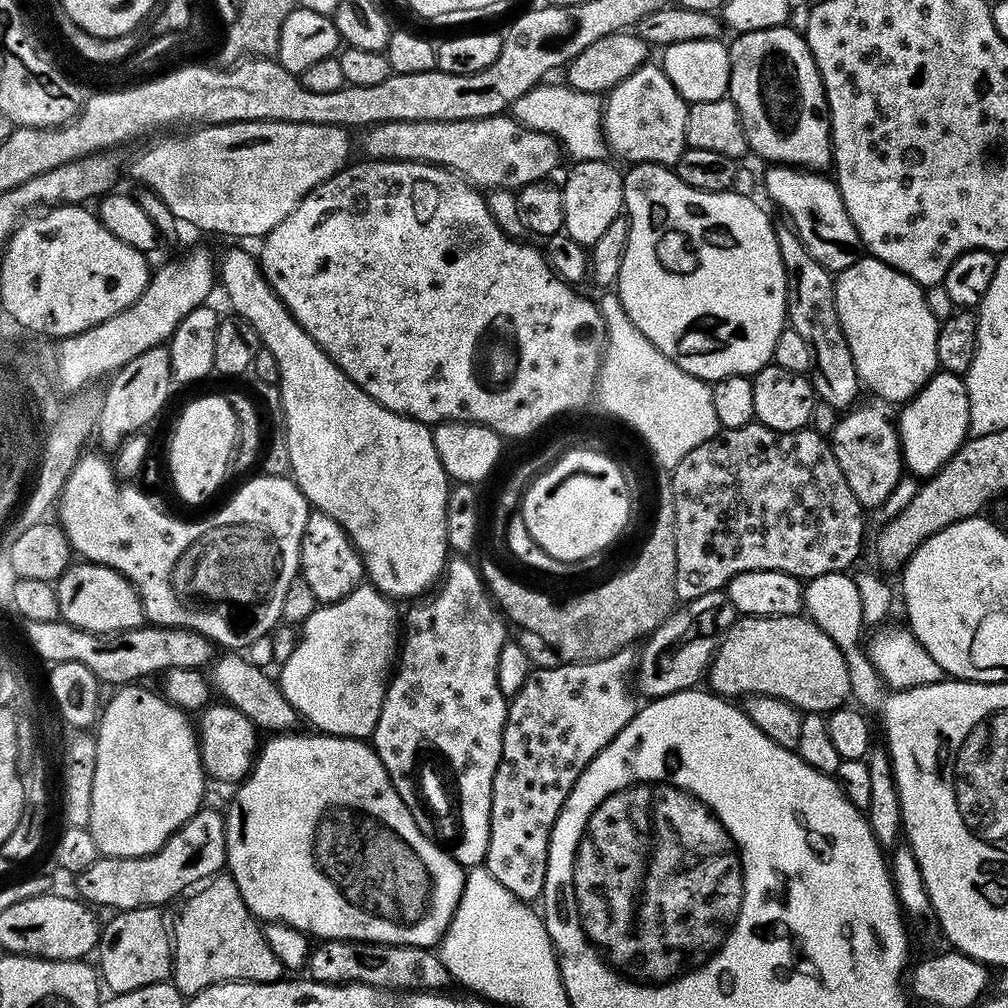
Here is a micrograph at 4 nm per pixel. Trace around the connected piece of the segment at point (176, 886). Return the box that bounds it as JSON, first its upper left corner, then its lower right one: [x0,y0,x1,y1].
[75,806,227,910]

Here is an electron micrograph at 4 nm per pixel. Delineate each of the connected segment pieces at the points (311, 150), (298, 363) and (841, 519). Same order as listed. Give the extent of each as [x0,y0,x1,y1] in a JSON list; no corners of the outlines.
[[132,120,352,238],[218,248,450,598],[670,422,865,602]]

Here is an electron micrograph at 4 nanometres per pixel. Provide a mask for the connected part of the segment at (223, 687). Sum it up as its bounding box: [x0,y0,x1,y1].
[210,654,298,734]

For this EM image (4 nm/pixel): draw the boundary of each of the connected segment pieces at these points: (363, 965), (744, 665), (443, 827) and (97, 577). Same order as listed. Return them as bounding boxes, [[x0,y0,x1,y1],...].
[[306,940,453,990],[706,615,853,714],[392,736,464,860],[55,562,145,632]]

